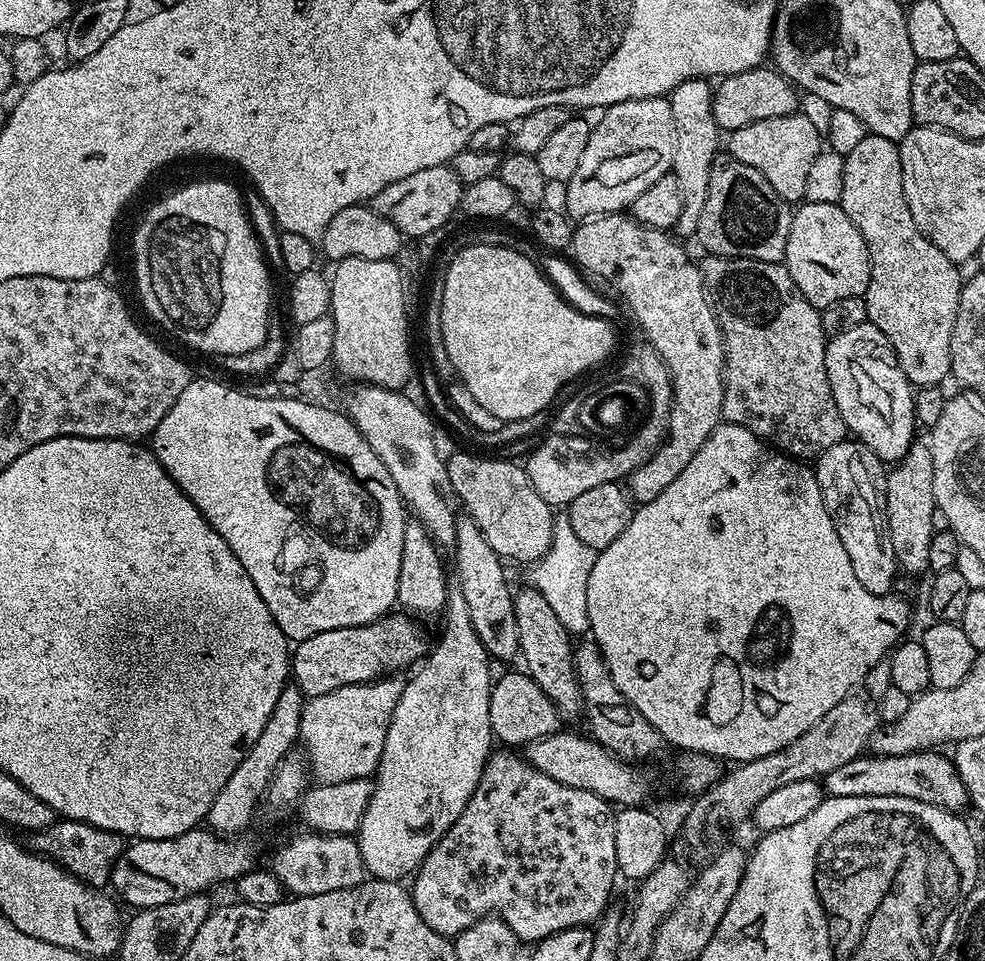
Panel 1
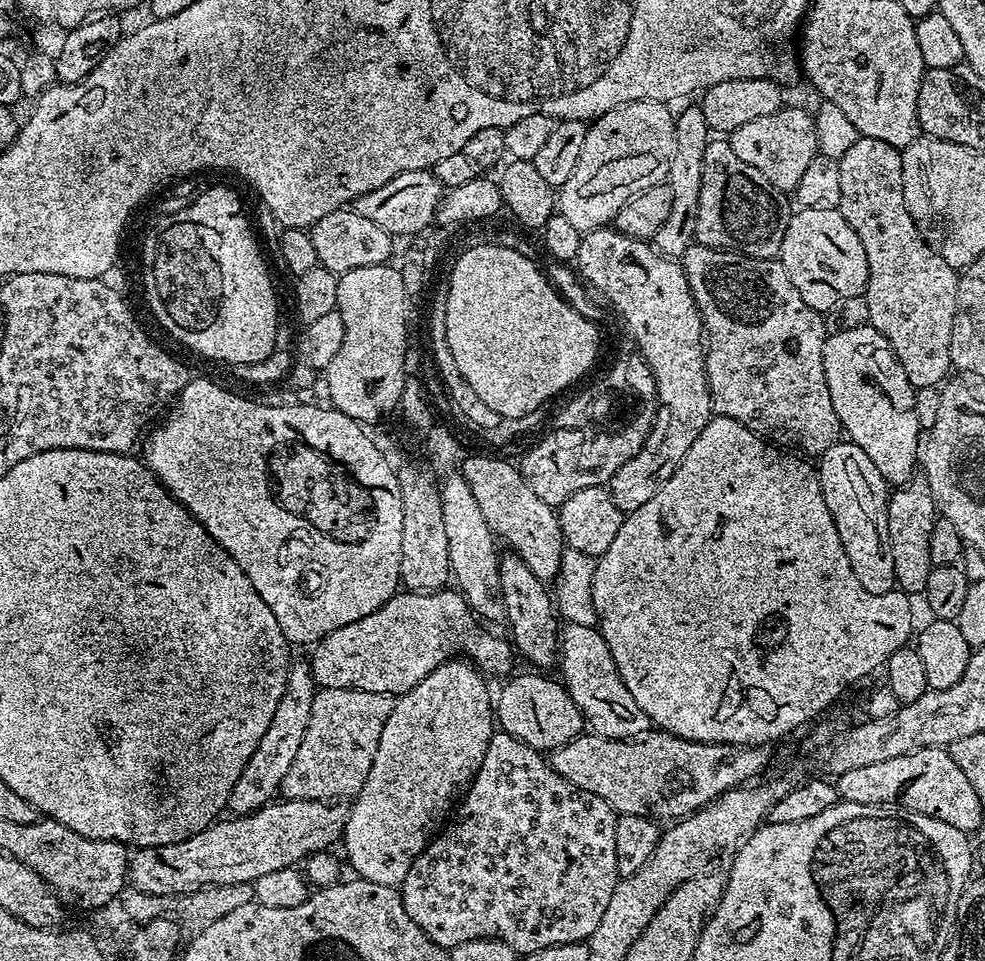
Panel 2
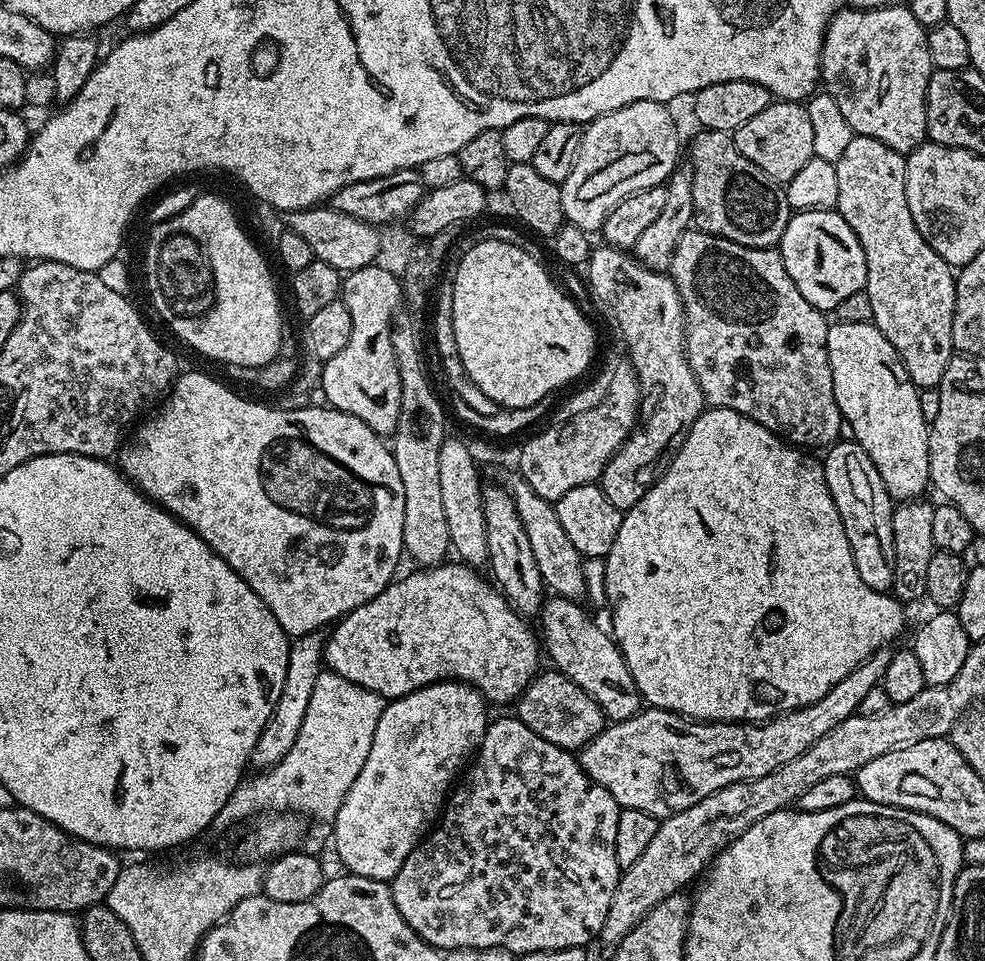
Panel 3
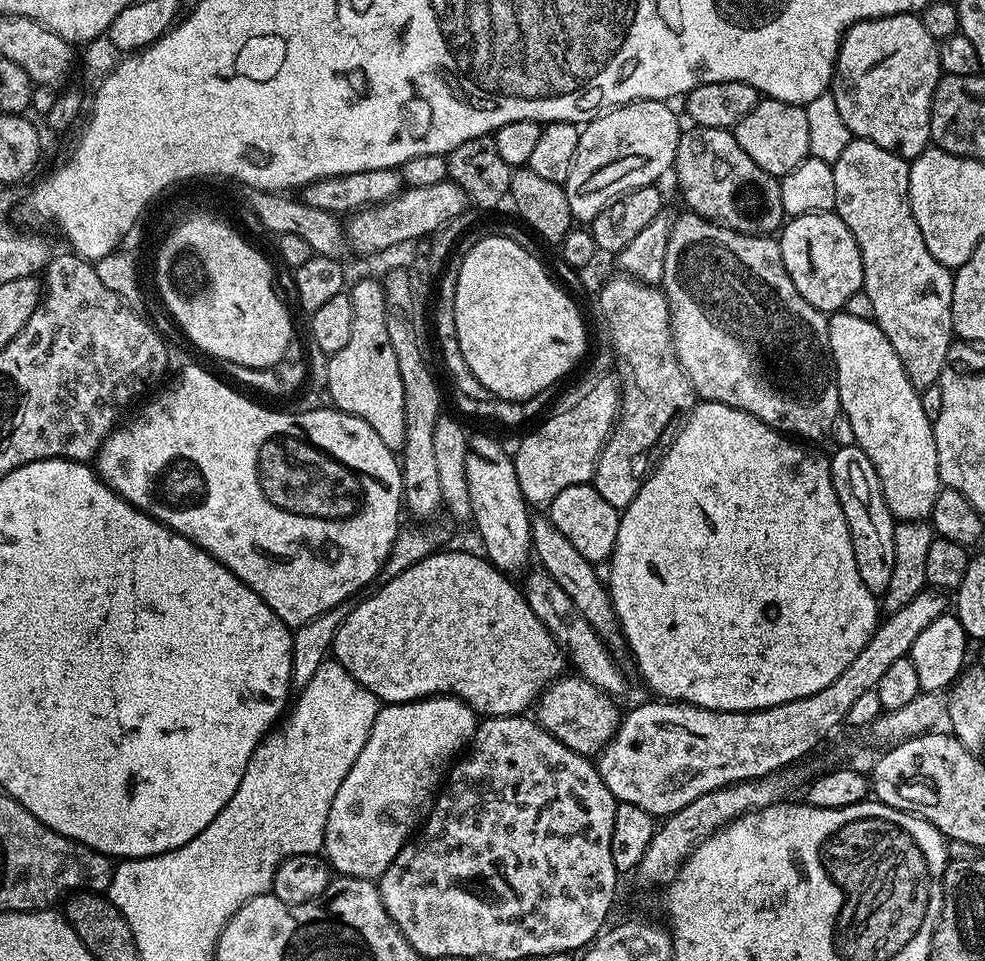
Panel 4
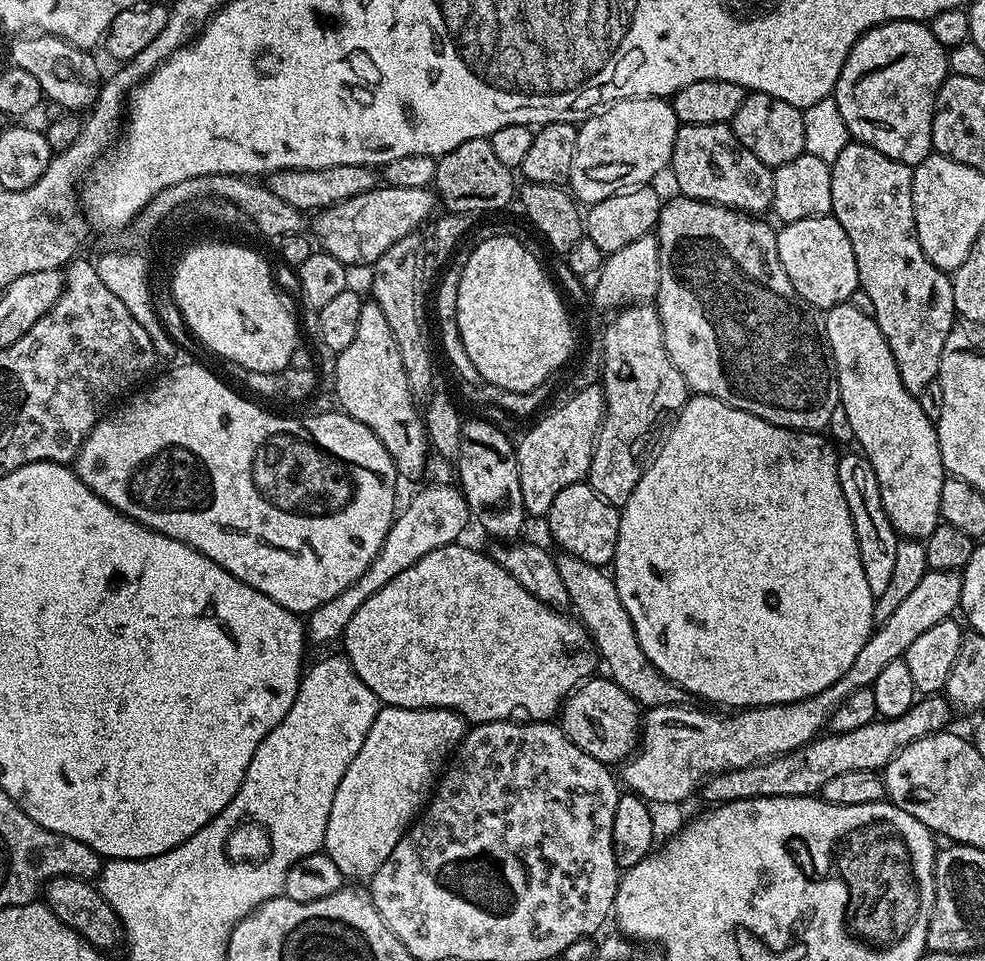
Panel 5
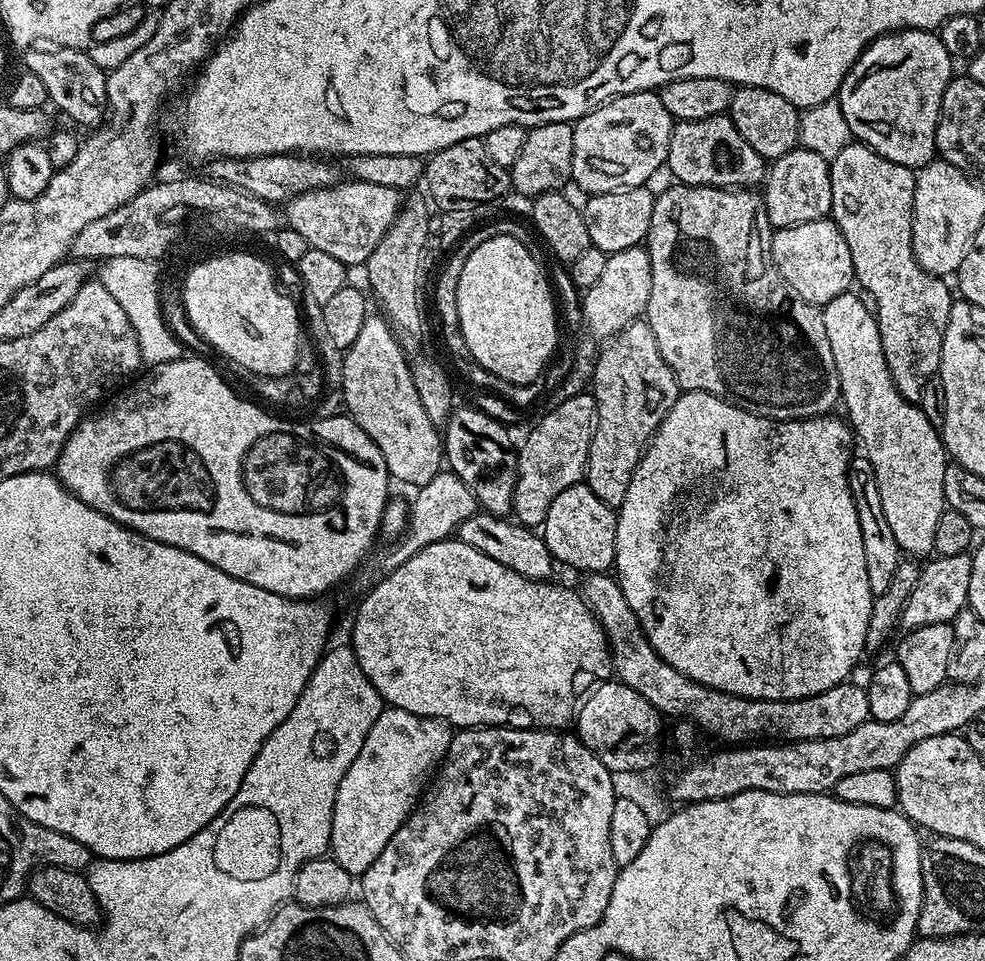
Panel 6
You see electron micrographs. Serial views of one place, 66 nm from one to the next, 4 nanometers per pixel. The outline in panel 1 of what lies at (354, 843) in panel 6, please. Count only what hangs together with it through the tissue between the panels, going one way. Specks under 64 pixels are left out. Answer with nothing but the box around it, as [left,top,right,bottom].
[354,630,494,882]

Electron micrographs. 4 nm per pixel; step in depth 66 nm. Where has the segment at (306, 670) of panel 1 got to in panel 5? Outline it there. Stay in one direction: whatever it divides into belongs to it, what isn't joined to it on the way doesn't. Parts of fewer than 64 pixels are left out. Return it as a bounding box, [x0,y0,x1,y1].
[342,542,598,725]

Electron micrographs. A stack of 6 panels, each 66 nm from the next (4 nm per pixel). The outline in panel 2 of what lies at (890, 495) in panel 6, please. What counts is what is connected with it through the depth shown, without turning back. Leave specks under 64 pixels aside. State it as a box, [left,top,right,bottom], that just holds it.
[824,326,922,486]

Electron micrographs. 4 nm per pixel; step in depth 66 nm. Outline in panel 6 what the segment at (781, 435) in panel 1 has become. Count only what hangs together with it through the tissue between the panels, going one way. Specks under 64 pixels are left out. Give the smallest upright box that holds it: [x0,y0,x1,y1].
[646,182,840,420]

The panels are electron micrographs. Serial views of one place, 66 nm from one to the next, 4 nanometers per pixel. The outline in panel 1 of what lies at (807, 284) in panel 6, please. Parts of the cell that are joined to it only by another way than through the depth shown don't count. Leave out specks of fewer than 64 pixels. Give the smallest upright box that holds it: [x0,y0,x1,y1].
[782,204,870,308]

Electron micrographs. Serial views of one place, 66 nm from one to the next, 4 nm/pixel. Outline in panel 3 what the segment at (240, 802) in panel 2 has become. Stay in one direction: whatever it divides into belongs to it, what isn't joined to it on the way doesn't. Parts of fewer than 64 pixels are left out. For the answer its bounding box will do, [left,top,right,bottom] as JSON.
[251,631,326,770]

